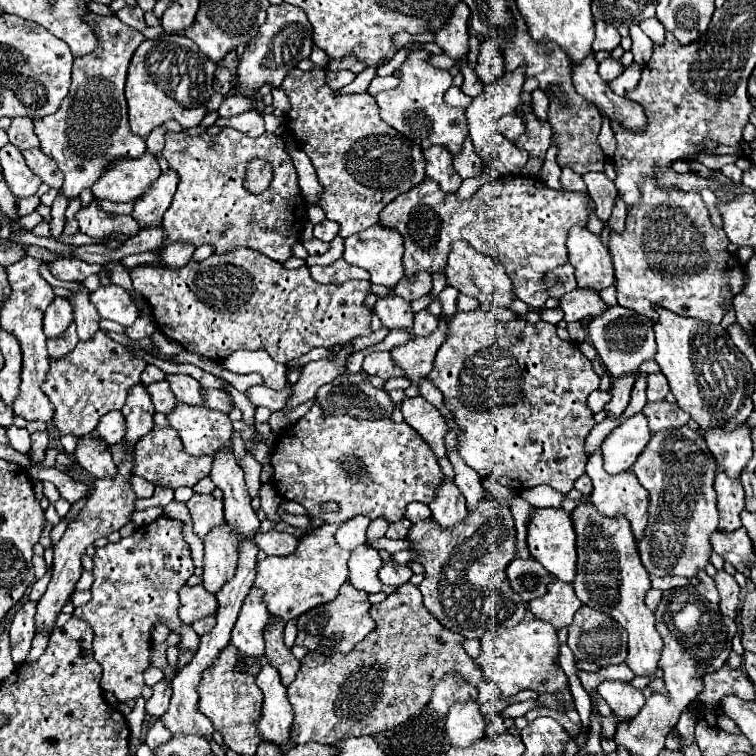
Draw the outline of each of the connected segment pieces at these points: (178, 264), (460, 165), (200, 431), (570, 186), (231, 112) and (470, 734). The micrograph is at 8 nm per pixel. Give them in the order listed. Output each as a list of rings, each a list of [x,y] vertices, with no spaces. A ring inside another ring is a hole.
[[[178,242],[174,246],[166,246],[162,252],[160,252],[160,264],[166,266],[166,268],[182,268],[184,264],[188,264],[190,256],[194,252],[194,246],[178,246]]]
[[[466,138],[464,142],[464,148],[460,150],[460,154],[454,158],[454,168],[456,172],[460,174],[462,180],[466,178],[476,178],[484,172],[484,166],[482,166],[482,160],[474,154],[474,148],[470,146],[470,138]]]
[[[178,404],[168,422],[178,430],[184,444],[184,452],[192,456],[216,456],[220,448],[232,448],[232,420],[224,412],[210,410],[206,406]]]
[[[562,170],[560,186],[562,186],[562,190],[574,190],[574,192],[584,192],[586,190],[586,186],[582,182],[582,176],[574,174],[572,170]]]
[[[238,94],[228,96],[228,98],[222,102],[222,106],[218,108],[220,116],[224,116],[224,118],[244,114],[246,110],[252,110],[252,98],[246,98],[246,96],[242,96],[242,94],[240,94],[240,96],[238,96]]]
[[[478,702],[454,704],[446,716],[446,736],[450,746],[468,748],[484,736],[484,720],[478,712]]]

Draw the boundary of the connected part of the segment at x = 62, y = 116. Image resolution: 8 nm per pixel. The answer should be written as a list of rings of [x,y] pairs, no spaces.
[[[88,14],[86,20],[94,24],[100,40],[98,48],[92,54],[74,60],[72,86],[58,112],[34,120],[34,130],[42,152],[54,158],[58,168],[64,172],[62,192],[66,200],[74,200],[84,188],[92,188],[92,184],[116,160],[138,158],[146,152],[146,142],[134,136],[128,126],[128,106],[124,98],[130,58],[142,44],[144,36],[116,16]]]

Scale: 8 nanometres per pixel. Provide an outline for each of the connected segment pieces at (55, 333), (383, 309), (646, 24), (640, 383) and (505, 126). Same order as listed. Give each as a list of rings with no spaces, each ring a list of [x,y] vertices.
[[[56,298],[44,316],[44,334],[48,338],[60,338],[72,322],[72,304],[66,298]]]
[[[392,294],[374,304],[374,314],[388,330],[410,330],[414,324],[414,312],[410,310],[410,304]]]
[[[650,18],[650,20],[642,20],[640,22],[640,28],[644,30],[644,34],[654,42],[654,44],[658,44],[658,46],[662,46],[662,42],[664,42],[664,34],[666,34],[666,30],[664,30],[664,26],[658,22],[658,18]]]
[[[640,374],[640,376],[636,378],[636,382],[634,382],[632,400],[630,400],[630,404],[628,404],[628,410],[626,410],[624,418],[638,414],[638,412],[644,408],[644,404],[646,404],[646,374]]]
[[[516,114],[502,116],[500,122],[498,122],[498,126],[500,126],[500,132],[502,132],[508,140],[518,140],[518,138],[524,134],[524,130],[526,130],[524,118],[520,118],[520,116],[516,116]]]

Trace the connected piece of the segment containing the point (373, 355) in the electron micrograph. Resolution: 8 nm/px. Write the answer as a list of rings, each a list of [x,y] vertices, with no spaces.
[[[370,352],[364,358],[362,370],[368,372],[370,376],[380,376],[382,380],[402,376],[402,370],[398,370],[398,366],[394,366],[394,362],[390,358],[390,352]]]

